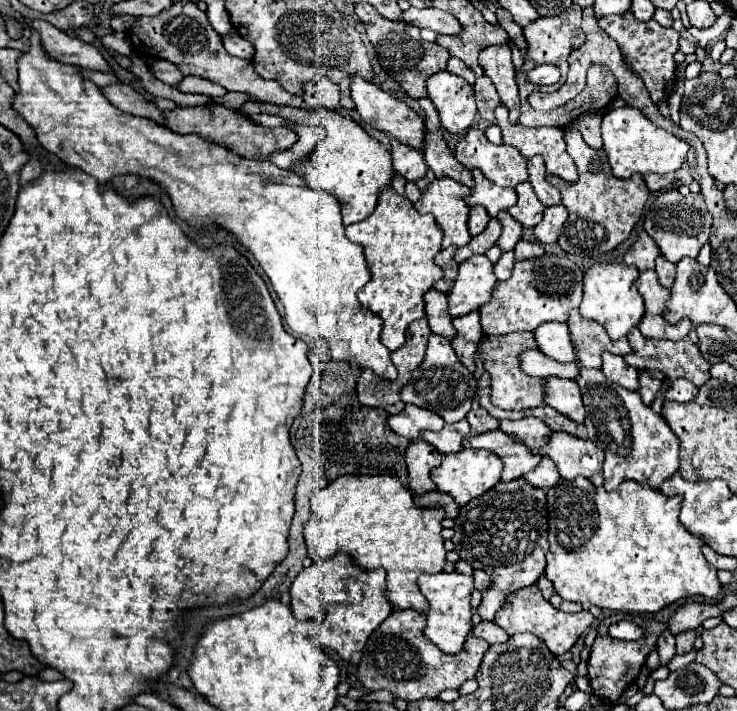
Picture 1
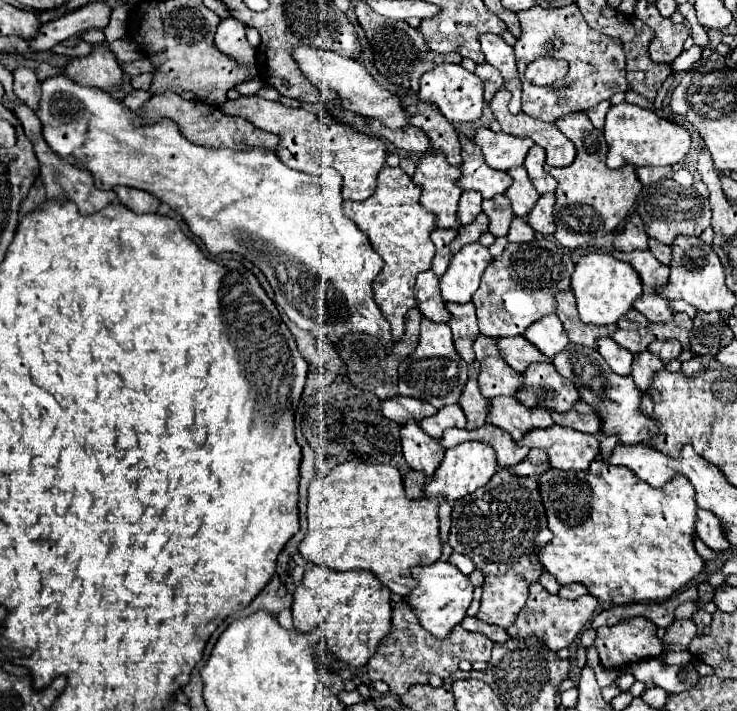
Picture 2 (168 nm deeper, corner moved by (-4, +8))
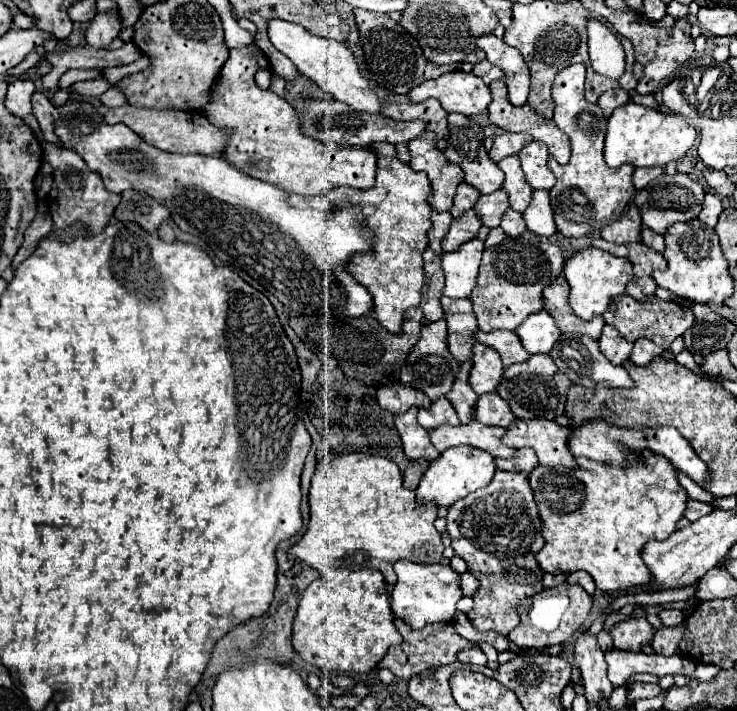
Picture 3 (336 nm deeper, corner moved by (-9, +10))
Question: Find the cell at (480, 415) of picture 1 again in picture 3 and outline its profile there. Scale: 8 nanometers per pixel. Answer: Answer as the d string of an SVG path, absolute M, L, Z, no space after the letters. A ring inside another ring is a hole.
M466 360L462 362L462 370L458 372L456 380L454 380L454 386L452 390L446 394L446 398L452 402L452 406L456 408L462 424L470 424L472 420L476 420L476 400L478 400L478 394L472 392L470 384L468 384L468 376L470 376L470 370L472 370L472 362Z

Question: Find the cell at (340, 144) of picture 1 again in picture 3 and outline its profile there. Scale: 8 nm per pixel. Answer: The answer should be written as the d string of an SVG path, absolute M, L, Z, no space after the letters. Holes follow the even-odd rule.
M240 46L230 50L230 58L220 72L220 82L212 92L212 100L202 110L212 124L228 128L232 132L224 158L242 172L282 186L288 192L300 192L302 196L324 194L336 186L352 186L368 190L374 184L378 154L368 148L344 148L344 144L322 144L310 140L302 130L298 112L280 96L270 90L260 90L254 82L258 71L256 52L252 46Z

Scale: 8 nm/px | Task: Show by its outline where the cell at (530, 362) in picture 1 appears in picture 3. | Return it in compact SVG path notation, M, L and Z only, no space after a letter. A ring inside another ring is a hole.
M494 330L494 332L488 332L488 334L486 332L476 332L476 340L482 342L482 344L492 346L500 354L504 366L524 362L530 356L528 352L524 352L524 346L520 344L520 338L512 330Z

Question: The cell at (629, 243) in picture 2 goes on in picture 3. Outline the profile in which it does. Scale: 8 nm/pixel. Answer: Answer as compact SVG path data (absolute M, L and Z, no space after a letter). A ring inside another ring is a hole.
M630 204L628 212L622 214L620 220L608 224L602 228L602 238L614 244L626 244L626 242L640 242L640 228L642 228L642 220L640 220L640 210Z

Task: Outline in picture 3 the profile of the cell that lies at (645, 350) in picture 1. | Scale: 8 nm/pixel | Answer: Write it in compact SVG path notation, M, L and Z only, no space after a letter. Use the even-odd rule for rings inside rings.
M624 294L624 296L618 296L618 300L614 300L608 312L604 312L604 320L612 328L616 328L622 334L622 338L626 338L628 342L634 342L638 338L648 338L654 344L668 348L678 336L682 336L694 324L694 312L676 302L664 302L658 296L652 296L646 302L636 302L634 298Z

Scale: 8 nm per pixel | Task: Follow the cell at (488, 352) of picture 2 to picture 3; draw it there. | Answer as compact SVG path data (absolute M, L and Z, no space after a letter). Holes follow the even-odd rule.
M476 344L472 364L474 364L470 372L472 390L480 396L496 392L504 374L504 364L500 360L500 354L494 348L484 348L484 344Z

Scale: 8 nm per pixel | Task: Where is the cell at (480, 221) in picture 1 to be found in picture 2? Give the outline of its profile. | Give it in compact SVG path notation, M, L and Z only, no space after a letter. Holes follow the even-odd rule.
M465 190L459 198L459 208L457 208L457 220L459 224L471 224L475 216L481 212L481 194L475 190Z

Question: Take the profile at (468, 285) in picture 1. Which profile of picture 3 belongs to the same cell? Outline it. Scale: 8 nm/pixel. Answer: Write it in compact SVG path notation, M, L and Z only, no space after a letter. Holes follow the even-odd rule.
M474 238L462 244L456 252L446 252L446 256L442 256L442 270L446 276L444 296L470 298L472 288L476 288L482 252L484 242Z

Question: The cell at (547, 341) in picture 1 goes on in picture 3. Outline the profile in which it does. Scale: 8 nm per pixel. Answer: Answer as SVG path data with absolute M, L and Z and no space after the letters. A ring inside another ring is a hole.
M546 310L528 316L524 324L516 328L516 334L520 336L524 348L530 354L550 354L560 338L560 330L556 328L556 322L552 320L552 316L548 316Z

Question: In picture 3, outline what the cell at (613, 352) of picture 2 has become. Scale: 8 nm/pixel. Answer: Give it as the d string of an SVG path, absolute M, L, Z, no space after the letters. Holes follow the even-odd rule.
M604 326L598 344L600 344L600 352L602 352L612 364L624 366L624 362L630 360L632 344L630 344L628 340L624 340L612 326Z

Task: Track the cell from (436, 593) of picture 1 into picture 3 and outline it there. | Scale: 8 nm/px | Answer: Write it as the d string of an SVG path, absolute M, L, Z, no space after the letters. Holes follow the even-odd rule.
M398 560L394 564L394 572L398 576L398 582L392 590L392 612L396 616L400 616L406 624L410 624L416 630L424 628L426 624L452 620L452 616L456 614L456 604L464 596L458 572L452 572L452 568L444 564L424 566L408 560Z

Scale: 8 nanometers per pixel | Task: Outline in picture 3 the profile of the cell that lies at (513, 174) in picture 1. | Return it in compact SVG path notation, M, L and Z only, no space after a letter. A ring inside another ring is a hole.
M502 134L494 138L494 146L490 150L490 160L500 162L508 156L516 156L524 146L528 146L534 138L530 134Z

